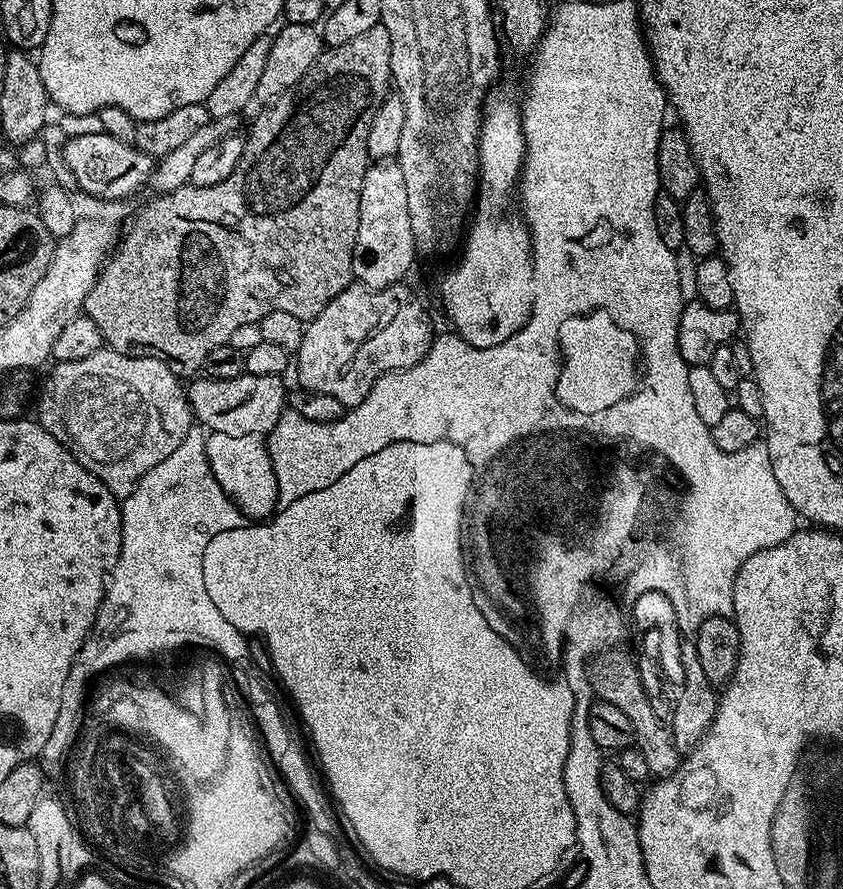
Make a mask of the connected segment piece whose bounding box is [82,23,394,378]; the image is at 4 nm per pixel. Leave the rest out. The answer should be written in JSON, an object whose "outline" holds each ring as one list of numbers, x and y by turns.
{"outline":[[379,23,366,30,366,34,358,34,358,38,353,38,351,42,321,52,314,66,295,88,261,107,264,109,253,118,252,129,246,132,242,158,238,158,238,166,234,166,234,174,230,174,226,182,218,182,218,186,197,188,189,182,178,190,157,195,153,204,146,205,137,216,135,213,131,217,127,225,128,233,126,228,110,259,100,269,100,277,94,282,90,294,86,294,82,309,83,315,94,318,94,326,98,326,107,347,115,352,125,352,127,356,153,356,159,360,167,360,172,372,188,378,203,369,210,350,218,350,218,346,228,343,230,334,234,334,238,326,259,324,262,318,266,318,266,314,274,314,274,310,286,310,286,314,294,314,294,318,310,321,322,314,330,301,338,298,338,294,342,294,342,290,346,290,353,283,352,259,354,242,358,238,362,178,366,178,370,163,366,138,370,138,370,122,374,122,378,106,382,106,394,84,392,62,386,62,386,58,382,56,382,46,386,46,386,38,390,38,390,34]]}

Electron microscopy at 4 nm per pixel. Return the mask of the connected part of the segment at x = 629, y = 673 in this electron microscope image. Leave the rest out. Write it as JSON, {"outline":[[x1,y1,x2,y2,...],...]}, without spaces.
{"outline":[[614,654,597,655,591,665,592,688,595,695,618,706,618,710,622,710,622,714,630,718,630,726,634,726,634,746,646,758,651,775,656,778,671,776,682,763,682,749,674,742,671,727,654,714,650,699,643,688,637,661,631,655,629,657,610,655]]}

